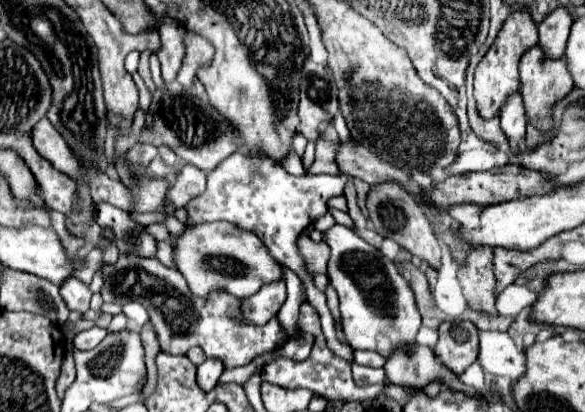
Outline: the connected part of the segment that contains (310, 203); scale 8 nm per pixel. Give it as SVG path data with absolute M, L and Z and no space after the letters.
M242 148L234 152L234 156L228 156L214 172L208 172L206 192L202 196L190 200L186 210L188 210L188 224L226 220L226 222L238 224L240 228L254 232L264 242L268 252L280 264L286 264L288 268L292 268L298 274L298 278L306 284L308 302L320 314L322 334L326 338L328 348L352 364L354 350L350 348L350 344L338 340L332 314L326 306L326 296L324 296L324 292L314 288L312 278L304 272L304 260L298 256L298 250L296 250L298 236L316 218L320 218L328 210L328 206L326 206L328 198L342 194L348 180L350 180L350 176L346 176L342 172L340 174L320 174L320 176L292 176L278 162L274 162L274 158L270 158L268 154L264 154L256 148L252 151Z

